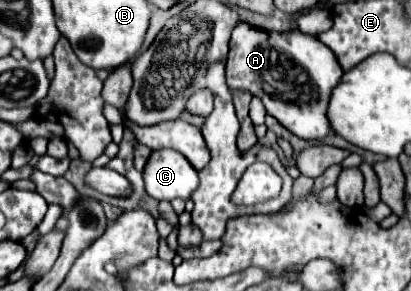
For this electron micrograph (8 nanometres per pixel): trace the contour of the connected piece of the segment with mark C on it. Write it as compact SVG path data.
M163 148L151 152L147 158L143 180L147 194L155 200L173 200L177 196L189 200L191 192L197 188L199 176L183 154Z

